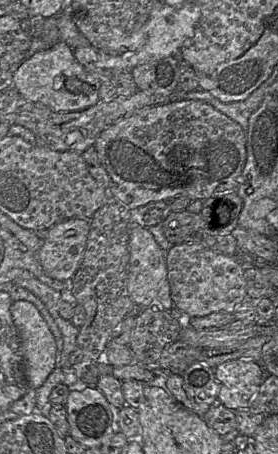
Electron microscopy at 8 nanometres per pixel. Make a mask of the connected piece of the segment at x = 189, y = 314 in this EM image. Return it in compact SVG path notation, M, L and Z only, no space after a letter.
M194 242L171 245L166 252L166 271L169 281L173 306L178 307L186 318L195 318L211 312L231 313L233 309L245 300L244 270L232 257L208 249Z

